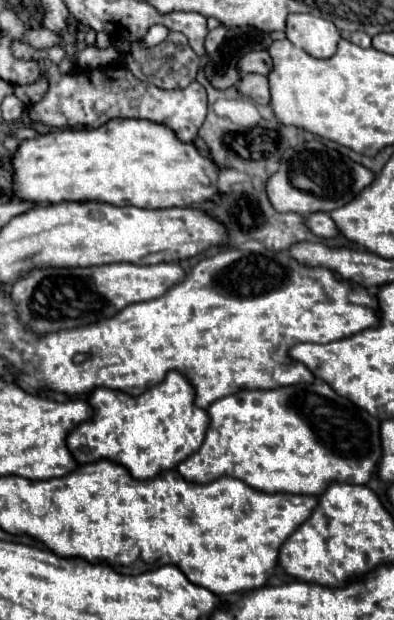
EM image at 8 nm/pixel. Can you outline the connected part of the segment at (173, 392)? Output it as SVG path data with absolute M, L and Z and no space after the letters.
M170 371L162 383L138 397L104 387L94 389L86 397L94 411L92 419L80 423L66 439L76 463L110 459L112 463L122 463L134 479L154 479L158 471L174 469L182 459L198 451L210 419L204 409L194 405L194 387L178 371Z

